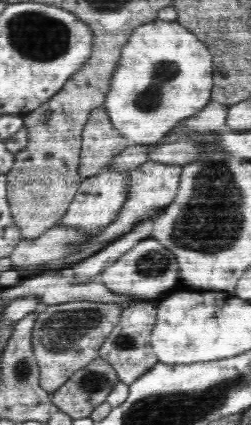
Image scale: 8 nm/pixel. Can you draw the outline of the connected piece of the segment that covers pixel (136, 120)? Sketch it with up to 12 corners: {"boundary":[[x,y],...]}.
{"boundary":[[176,20],[137,27],[103,100],[130,144],[211,101],[208,46]]}

